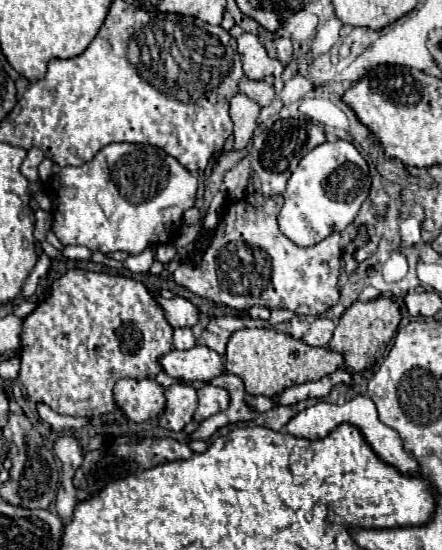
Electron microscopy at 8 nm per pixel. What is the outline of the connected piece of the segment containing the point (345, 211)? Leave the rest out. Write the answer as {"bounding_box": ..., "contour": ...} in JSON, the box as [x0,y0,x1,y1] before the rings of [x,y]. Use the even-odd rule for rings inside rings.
{"bounding_box":[279,141,371,247],"contour":[[[325,141],[309,151],[293,171],[283,193],[285,205],[279,213],[281,231],[297,245],[309,247],[323,241],[333,231],[343,231],[353,223],[371,187],[369,167],[349,141]]]}

